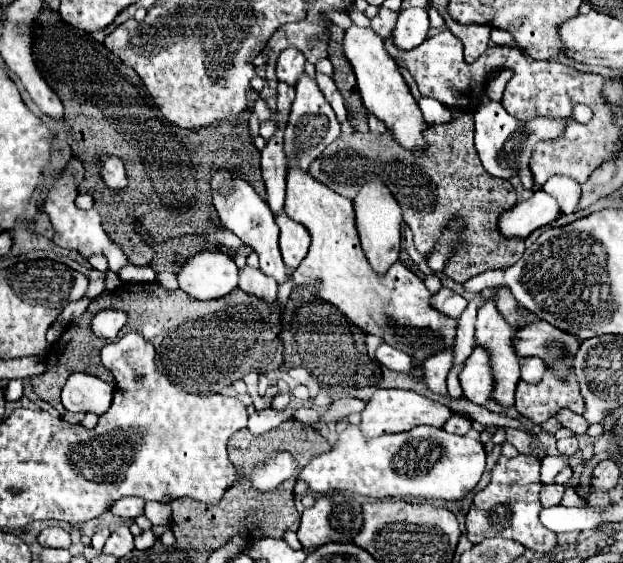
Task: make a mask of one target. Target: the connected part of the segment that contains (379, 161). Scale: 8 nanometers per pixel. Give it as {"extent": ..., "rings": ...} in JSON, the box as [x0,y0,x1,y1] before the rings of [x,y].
{"extent":[309,113,525,283],"rings":[[[465,113],[465,115],[451,119],[449,123],[429,125],[423,131],[423,137],[427,137],[427,147],[419,149],[419,151],[409,151],[393,139],[391,131],[385,131],[381,135],[357,133],[357,131],[349,133],[349,135],[339,133],[339,137],[329,147],[325,147],[325,151],[311,163],[309,173],[347,199],[353,199],[357,195],[357,185],[363,185],[369,177],[379,177],[391,189],[395,199],[399,201],[399,205],[403,209],[403,219],[413,231],[415,247],[423,255],[429,255],[437,247],[449,221],[461,219],[465,223],[459,233],[461,241],[457,241],[453,255],[449,257],[449,261],[445,263],[445,269],[443,269],[443,273],[457,283],[463,283],[483,271],[489,271],[489,269],[507,269],[507,267],[515,265],[525,251],[525,239],[517,239],[517,237],[507,239],[505,235],[501,235],[497,223],[499,223],[499,215],[503,215],[509,207],[515,207],[517,195],[509,181],[491,177],[483,169],[479,155],[473,147],[473,115]]]}

